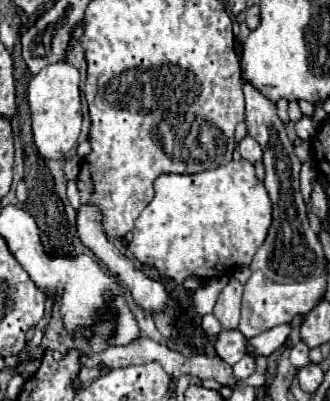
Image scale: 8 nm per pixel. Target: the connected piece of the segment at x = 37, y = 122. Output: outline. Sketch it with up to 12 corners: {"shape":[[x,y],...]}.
{"shape":[[55,62],[27,88],[33,140],[65,158],[81,132],[79,70]]}

